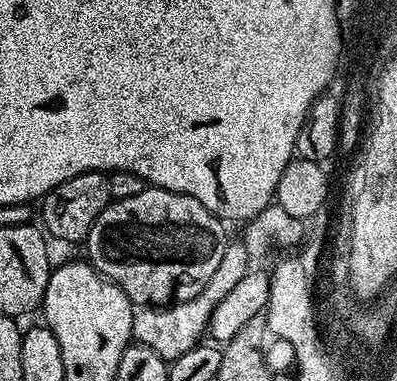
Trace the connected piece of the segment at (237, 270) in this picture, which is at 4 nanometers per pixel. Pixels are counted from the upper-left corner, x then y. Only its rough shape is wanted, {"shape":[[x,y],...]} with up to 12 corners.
{"shape":[[242,241],[192,298],[135,310],[132,339],[164,360],[204,341],[213,308],[247,274]]}

